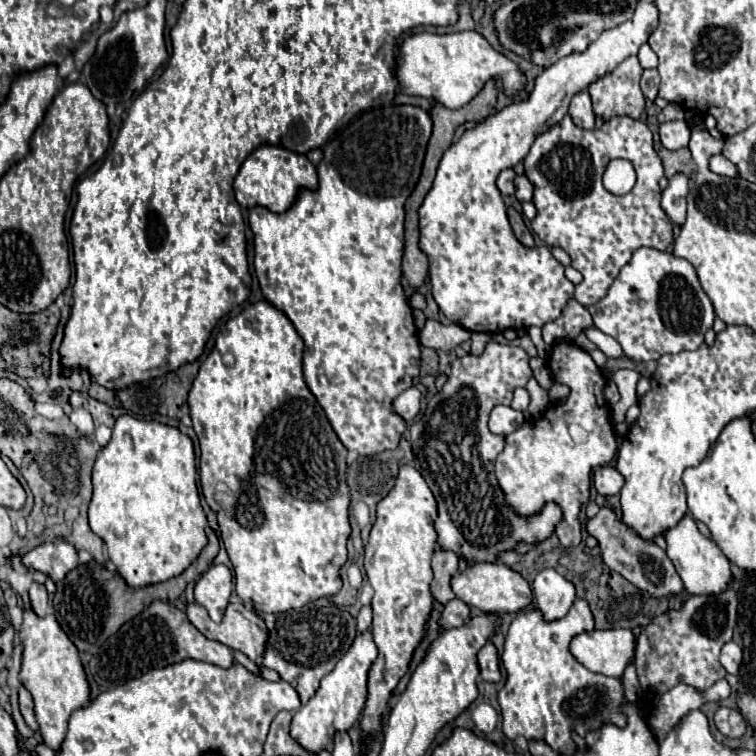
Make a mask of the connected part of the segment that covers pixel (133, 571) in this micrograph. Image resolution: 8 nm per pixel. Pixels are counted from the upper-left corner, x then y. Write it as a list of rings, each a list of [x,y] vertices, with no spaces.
[[[129,414],[119,416],[113,426],[109,444],[101,448],[93,466],[89,526],[105,540],[111,562],[117,566],[119,574],[129,586],[149,586],[181,574],[207,544],[207,516],[201,508],[197,490],[193,440],[175,426],[167,426],[155,420],[139,420]]]

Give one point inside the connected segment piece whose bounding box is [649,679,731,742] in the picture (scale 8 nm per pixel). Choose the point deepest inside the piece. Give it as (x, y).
(675, 703)

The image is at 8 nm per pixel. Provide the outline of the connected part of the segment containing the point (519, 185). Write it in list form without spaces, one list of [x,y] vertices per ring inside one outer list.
[[[525,174],[515,178],[515,196],[519,202],[531,202],[533,200],[533,186]]]

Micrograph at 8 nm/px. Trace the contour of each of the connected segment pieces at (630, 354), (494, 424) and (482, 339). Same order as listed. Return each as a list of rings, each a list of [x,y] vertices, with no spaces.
[[[649,246],[635,250],[607,294],[589,306],[589,312],[595,326],[615,336],[625,356],[635,362],[657,360],[663,354],[677,354],[681,350],[697,350],[715,320],[713,304],[703,292],[691,262]]]
[[[495,406],[489,414],[489,430],[499,436],[507,436],[525,420],[525,416],[511,406]]]
[[[473,332],[471,334],[471,354],[481,354],[489,340],[491,336],[487,332]]]

